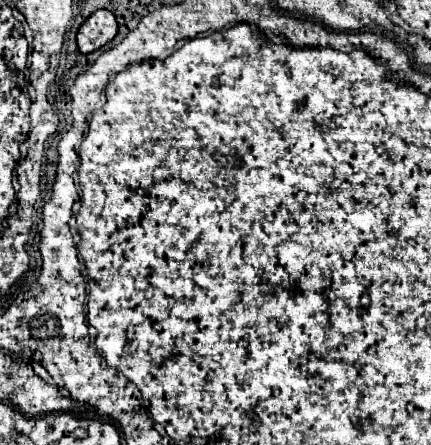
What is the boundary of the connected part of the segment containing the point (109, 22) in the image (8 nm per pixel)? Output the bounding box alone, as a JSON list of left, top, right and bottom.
[78,10,118,54]

